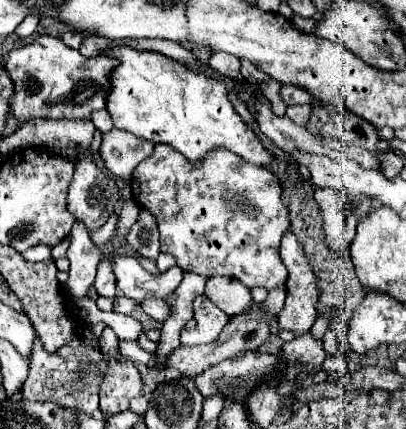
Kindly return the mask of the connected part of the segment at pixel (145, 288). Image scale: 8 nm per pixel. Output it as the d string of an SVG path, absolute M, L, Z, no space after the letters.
M115 257L113 273L117 277L117 289L135 301L143 301L147 297L159 297L167 301L181 283L179 267L173 267L161 275L153 275L133 257Z

